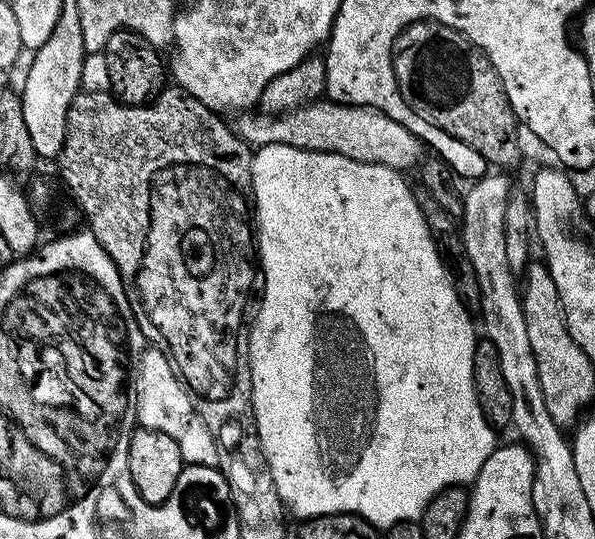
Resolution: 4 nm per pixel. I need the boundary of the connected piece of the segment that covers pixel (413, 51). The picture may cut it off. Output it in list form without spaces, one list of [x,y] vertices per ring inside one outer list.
[[[433,20],[413,21],[399,33],[391,49],[391,71],[402,102],[426,120],[433,122],[444,135],[463,142],[479,152],[490,166],[510,169],[521,159],[521,147],[514,135],[519,128],[518,118],[505,95],[503,81],[493,63],[463,33]]]

